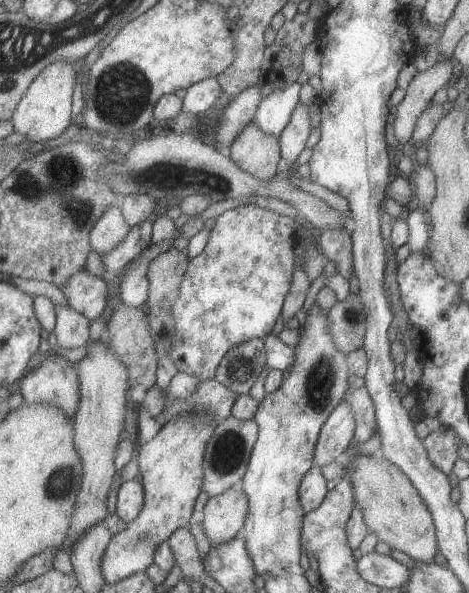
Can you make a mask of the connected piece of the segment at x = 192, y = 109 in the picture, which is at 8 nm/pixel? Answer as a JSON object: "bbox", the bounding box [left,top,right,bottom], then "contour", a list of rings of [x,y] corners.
{"bbox":[182,77,223,116],"contour":[[[215,77],[194,83],[187,88],[187,93],[182,99],[182,111],[195,116],[198,113],[204,113],[221,99],[223,92]]]}

